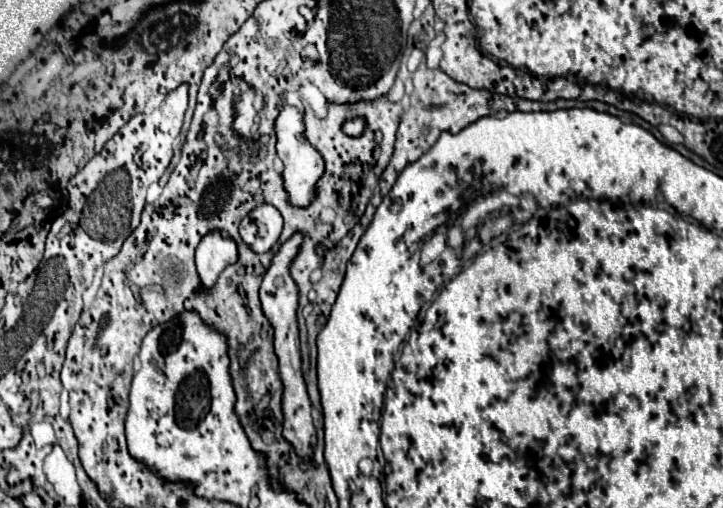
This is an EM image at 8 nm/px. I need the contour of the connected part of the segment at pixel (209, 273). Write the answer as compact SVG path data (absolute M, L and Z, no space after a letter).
M210 231L210 235L204 235L198 249L196 249L196 269L198 269L198 275L202 279L202 285L204 287L212 287L218 279L218 275L230 265L230 263L236 263L238 261L238 247L234 243L234 239L230 237L222 237L220 231Z

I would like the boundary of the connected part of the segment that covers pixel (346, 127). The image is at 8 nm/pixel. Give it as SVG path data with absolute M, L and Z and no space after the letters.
M362 117L348 119L348 121L342 125L342 131L344 131L346 135L350 135L350 137L358 137L358 135L362 135L364 129L366 129L366 119L362 119Z

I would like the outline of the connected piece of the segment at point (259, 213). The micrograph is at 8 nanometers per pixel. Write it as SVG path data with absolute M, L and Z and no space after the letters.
M260 205L240 223L240 235L252 251L264 253L274 247L282 233L282 215L274 205Z

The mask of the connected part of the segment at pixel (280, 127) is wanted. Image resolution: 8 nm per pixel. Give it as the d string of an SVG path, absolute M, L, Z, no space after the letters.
M282 101L280 113L274 121L276 131L276 149L278 157L284 163L284 187L288 191L290 203L298 207L306 207L314 199L314 187L325 170L325 163L320 153L306 141L304 137L304 109Z

